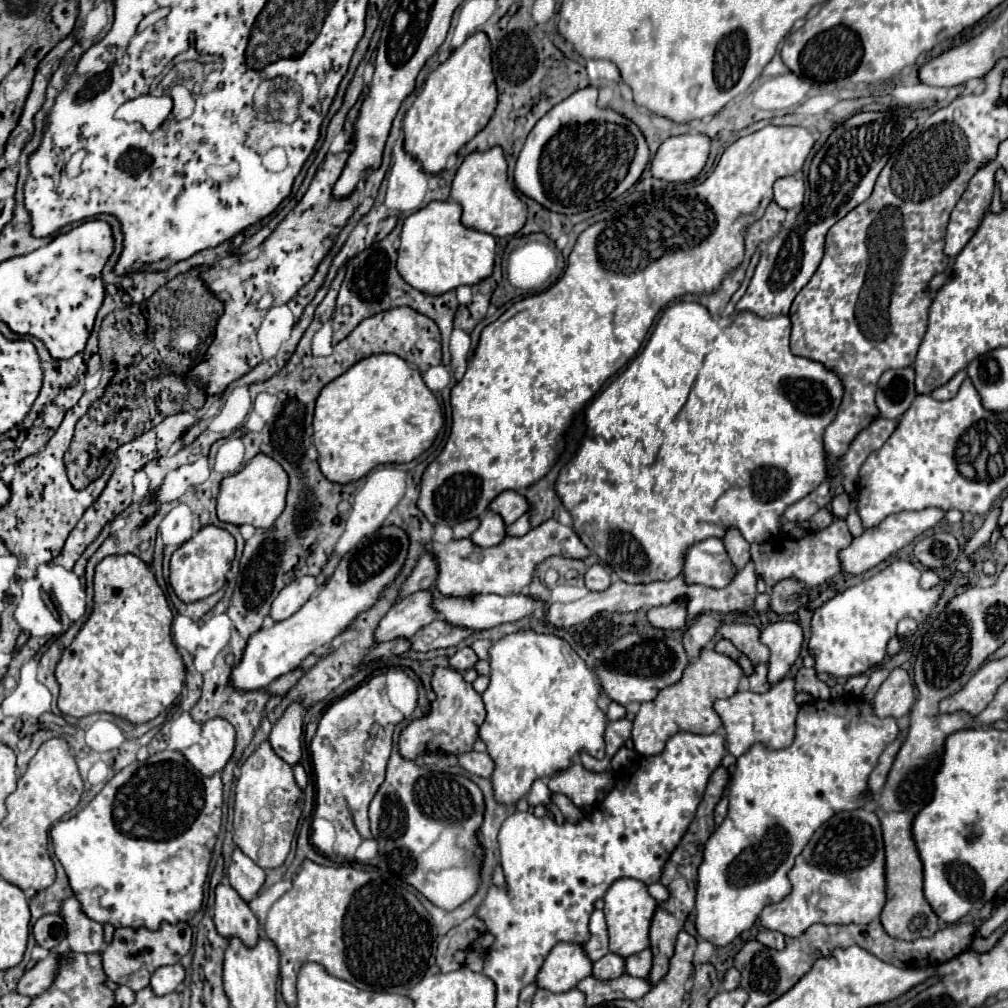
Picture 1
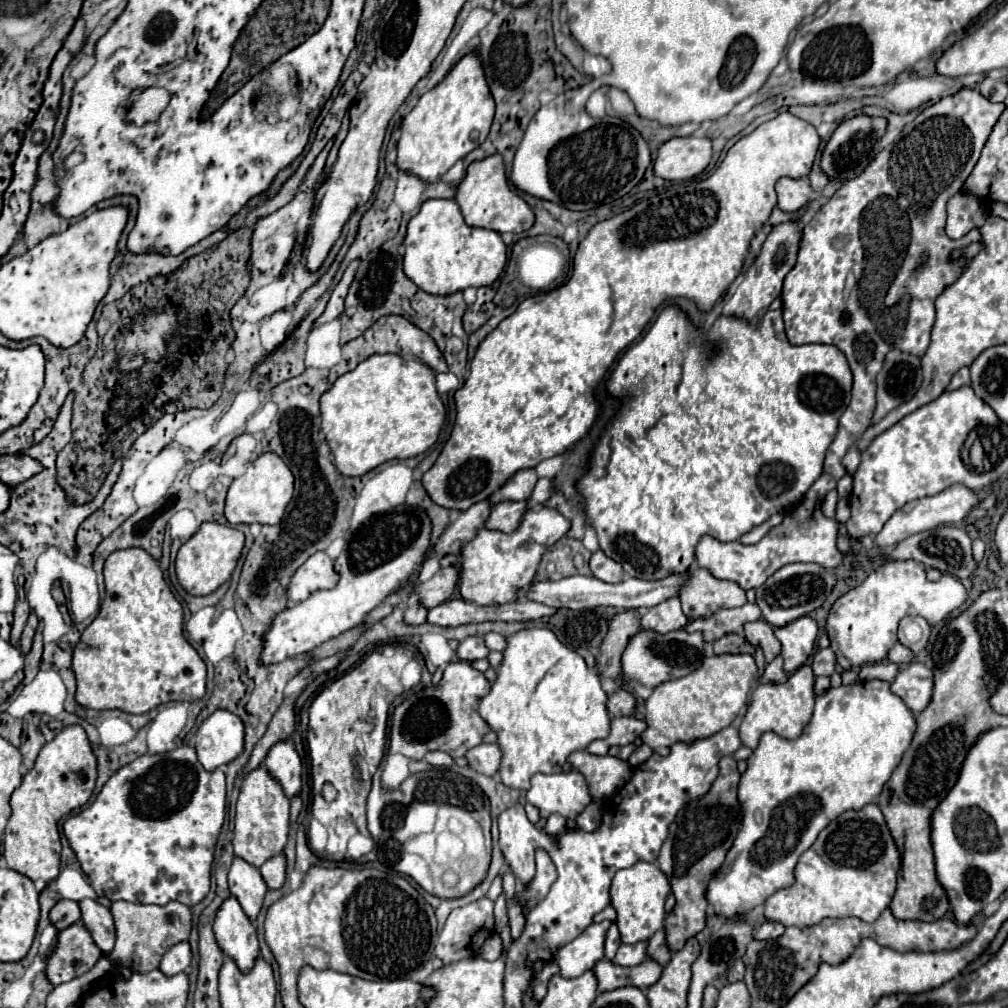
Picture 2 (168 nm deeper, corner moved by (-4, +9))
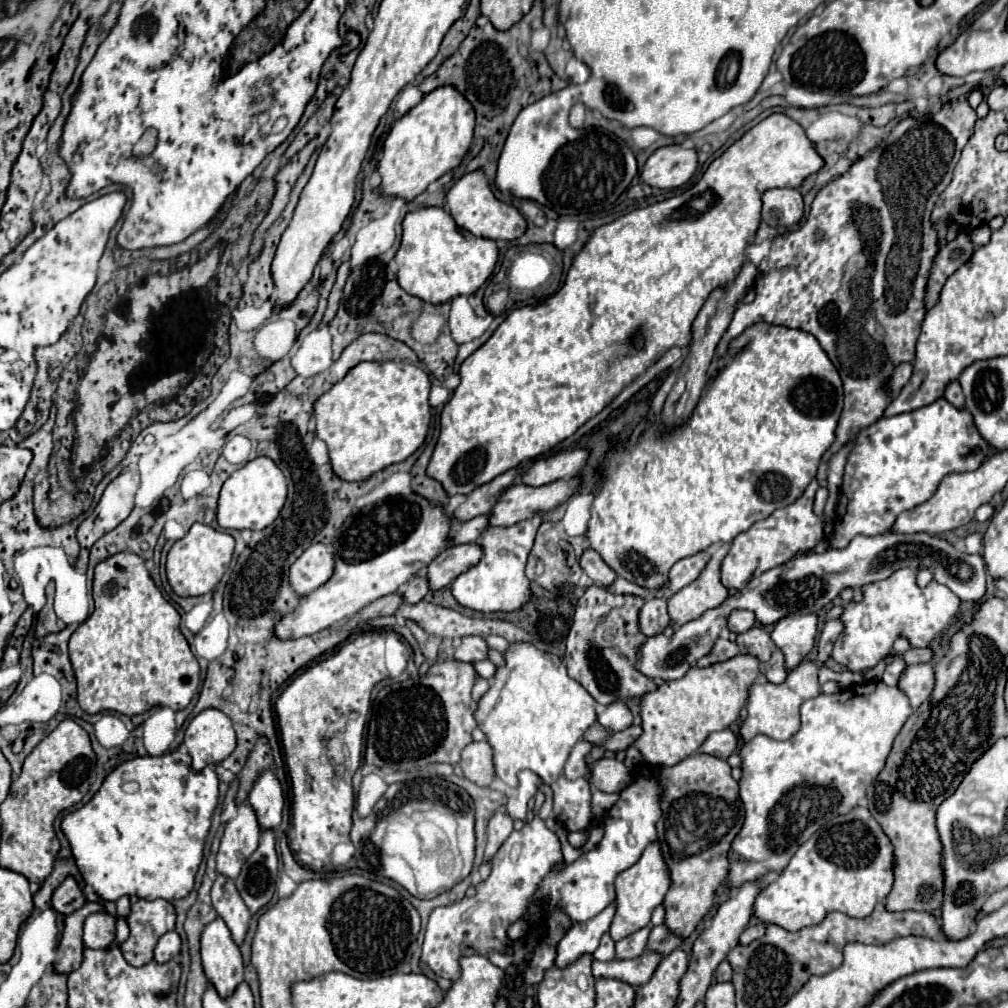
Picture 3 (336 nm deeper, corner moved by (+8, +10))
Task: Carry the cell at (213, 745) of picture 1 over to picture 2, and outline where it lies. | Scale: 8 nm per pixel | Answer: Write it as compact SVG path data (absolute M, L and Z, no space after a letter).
M216 709L206 717L196 731L196 753L200 763L214 771L220 765L230 763L244 749L244 725L238 715Z

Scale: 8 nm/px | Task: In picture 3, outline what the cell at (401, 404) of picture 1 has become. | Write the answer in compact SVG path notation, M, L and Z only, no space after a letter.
M360 362L354 366L346 378L336 382L326 394L322 394L314 404L316 416L316 436L326 442L330 452L330 464L334 474L348 482L364 482L372 474L388 468L390 464L404 462L410 454L414 454L430 426L430 376L420 366L408 362Z

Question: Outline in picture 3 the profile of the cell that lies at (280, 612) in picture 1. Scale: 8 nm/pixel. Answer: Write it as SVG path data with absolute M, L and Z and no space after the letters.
M312 544L290 568L290 584L298 596L320 588L334 574L334 556L324 544Z

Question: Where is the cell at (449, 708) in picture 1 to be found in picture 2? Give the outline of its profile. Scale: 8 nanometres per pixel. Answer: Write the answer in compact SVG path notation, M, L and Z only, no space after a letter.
M452 661L446 669L444 669L444 677L440 681L440 685L432 685L432 687L424 687L416 697L412 695L408 701L402 701L392 715L392 723L390 723L390 753L402 753L408 759L424 759L424 755L428 751L446 751L452 757L462 757L466 755L468 749L476 747L482 743L482 737L490 731L488 723L480 717L478 713L478 703L480 699L490 691L490 683L488 679L472 669L470 663L464 661Z

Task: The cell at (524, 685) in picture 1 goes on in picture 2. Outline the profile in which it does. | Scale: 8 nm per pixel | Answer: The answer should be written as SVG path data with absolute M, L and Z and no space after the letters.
M546 627L524 629L510 635L506 641L508 647L498 677L492 683L492 691L480 701L480 715L498 735L498 745L502 749L500 781L512 789L526 791L534 773L560 773L570 753L586 749L588 743L596 739L606 739L610 731L610 715L606 711L606 693L598 675L588 669L584 657L566 647L554 631Z

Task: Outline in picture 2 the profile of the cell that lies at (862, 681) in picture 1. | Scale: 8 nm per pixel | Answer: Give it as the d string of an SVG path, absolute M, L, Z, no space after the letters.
M884 661L884 663L868 663L860 669L860 679L864 681L872 681L872 679L884 679L884 681L892 681L898 673L898 665Z

